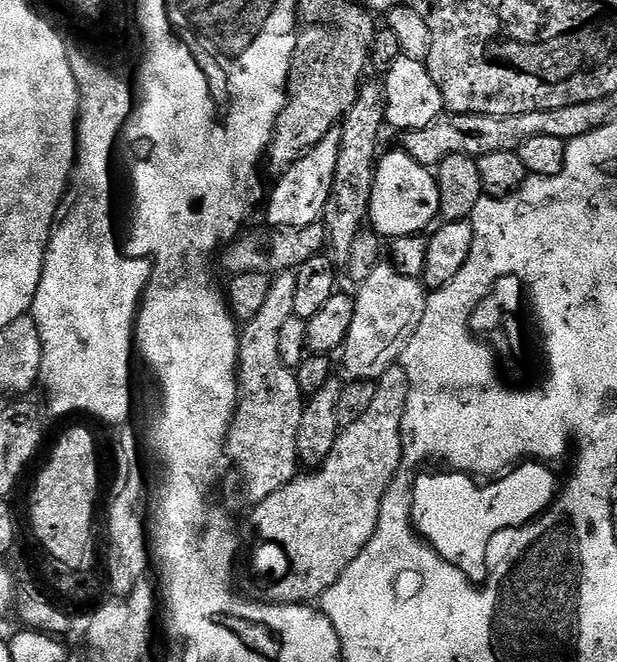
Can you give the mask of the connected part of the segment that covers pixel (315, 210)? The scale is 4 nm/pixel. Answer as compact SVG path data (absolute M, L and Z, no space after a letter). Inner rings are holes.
M324 137L314 147L308 149L294 163L280 174L280 180L275 184L268 202L266 210L267 224L272 228L290 228L296 231L300 228L305 228L308 225L317 223L322 217L325 208L326 198L329 197L330 186L333 184L334 170L337 168L337 156L340 153L340 145L337 139Z

